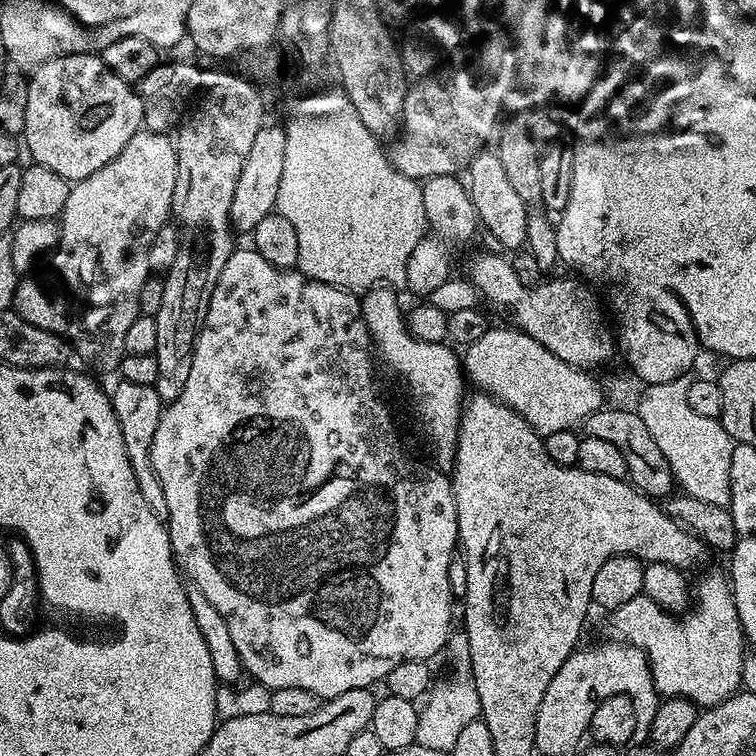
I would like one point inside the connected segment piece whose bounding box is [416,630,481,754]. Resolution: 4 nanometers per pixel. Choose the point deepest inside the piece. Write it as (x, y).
(452, 703)

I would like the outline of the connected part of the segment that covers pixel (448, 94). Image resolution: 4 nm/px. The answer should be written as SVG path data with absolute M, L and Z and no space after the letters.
M488 40L480 53L469 64L448 64L437 67L426 76L421 76L404 95L400 119L402 127L398 135L387 145L386 155L390 163L412 180L423 182L432 176L455 176L463 173L475 156L493 139L497 131L496 119L512 88L517 85L516 49L504 40Z

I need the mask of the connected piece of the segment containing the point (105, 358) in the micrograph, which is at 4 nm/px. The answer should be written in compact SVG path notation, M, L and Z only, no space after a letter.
M141 130L126 142L126 146L122 146L118 158L106 162L102 170L72 184L70 198L66 198L64 211L58 217L60 244L56 247L54 261L67 291L81 300L80 309L77 312L75 309L70 320L71 351L75 355L77 352L81 362L93 368L93 373L115 373L120 359L125 356L126 334L140 315L138 294L142 294L142 282L146 282L150 275L152 243L158 230L165 228L172 216L177 178L178 158L173 137L163 132Z

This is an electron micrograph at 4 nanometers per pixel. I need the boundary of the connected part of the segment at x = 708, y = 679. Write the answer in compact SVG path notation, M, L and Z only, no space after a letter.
M720 576L702 577L700 585L697 588L695 585L694 588L694 603L690 610L685 611L679 618L666 609L659 608L649 596L643 594L626 602L626 606L611 609L610 616L613 634L621 636L616 638L627 642L633 648L641 648L648 657L648 664L652 668L652 681L661 697L681 696L683 700L693 700L697 706L712 708L741 691L746 641L744 627L740 624L736 603L732 597L732 585L725 577L724 580Z

